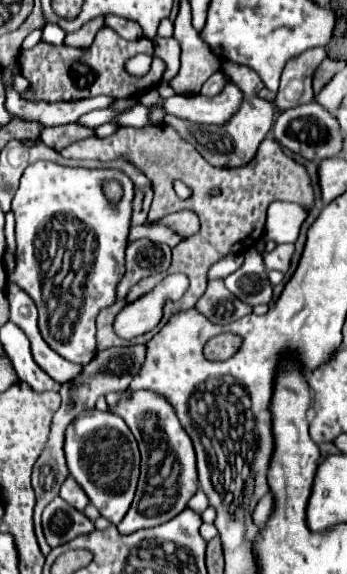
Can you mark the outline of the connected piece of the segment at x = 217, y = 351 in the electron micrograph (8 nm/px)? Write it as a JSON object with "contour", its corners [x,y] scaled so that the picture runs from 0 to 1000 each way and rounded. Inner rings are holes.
{"contour":[[[628,584],[605,594],[605,608],[588,608],[599,625],[657,625],[692,605],[692,587],[680,584]]]}

